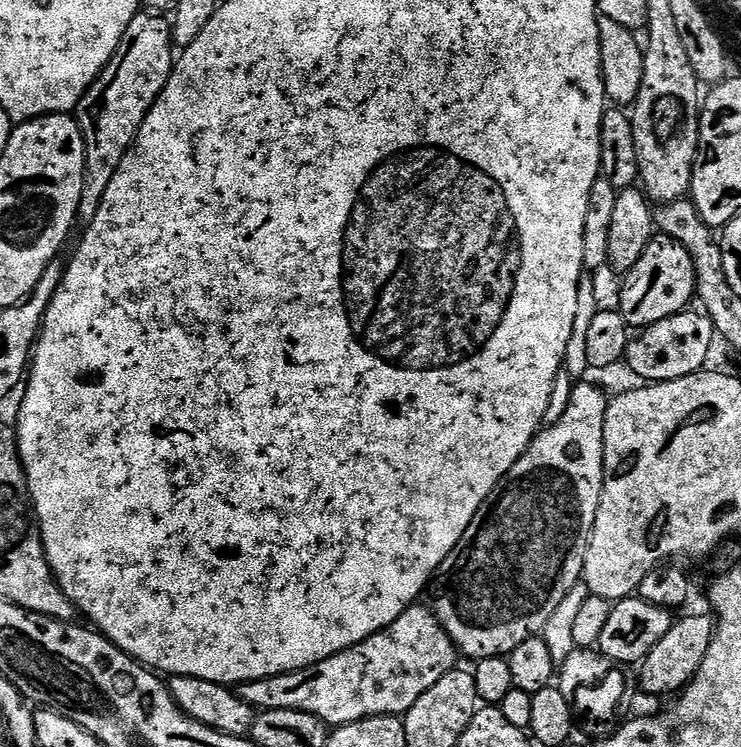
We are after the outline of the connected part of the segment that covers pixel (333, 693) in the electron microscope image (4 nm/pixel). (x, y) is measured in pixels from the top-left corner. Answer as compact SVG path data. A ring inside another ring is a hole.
M420 607L406 609L389 628L375 632L370 638L358 642L358 646L350 646L314 666L241 684L238 695L251 708L260 712L302 710L306 714L314 714L329 726L358 722L365 720L367 716L403 717L404 713L410 710L410 706L414 706L414 702L418 702L418 698L422 698L422 694L426 694L426 690L430 690L430 686L438 682L438 678L457 667L458 649L455 642L446 634L431 607Z

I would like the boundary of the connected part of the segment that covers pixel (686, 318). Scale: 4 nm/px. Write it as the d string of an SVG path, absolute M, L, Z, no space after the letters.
M685 310L666 318L662 322L654 322L649 328L637 331L628 341L628 351L626 353L626 365L637 376L637 381L661 384L670 382L678 378L686 378L690 374L701 371L708 360L708 355L712 352L712 343L717 343L716 328L712 325L709 316L705 316L703 311Z

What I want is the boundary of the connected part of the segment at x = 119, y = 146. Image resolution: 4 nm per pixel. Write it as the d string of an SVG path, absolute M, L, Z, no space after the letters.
M138 14L126 26L126 34L122 34L122 42L110 58L110 62L102 70L102 74L88 88L88 93L80 99L80 105L74 116L84 135L84 185L80 199L81 225L87 226L94 214L98 214L102 198L106 194L106 186L110 186L110 178L118 170L122 158L128 152L128 147L134 142L146 114L154 106L154 102L162 94L166 82L172 73L174 63L174 45L172 42L172 25L160 14Z

